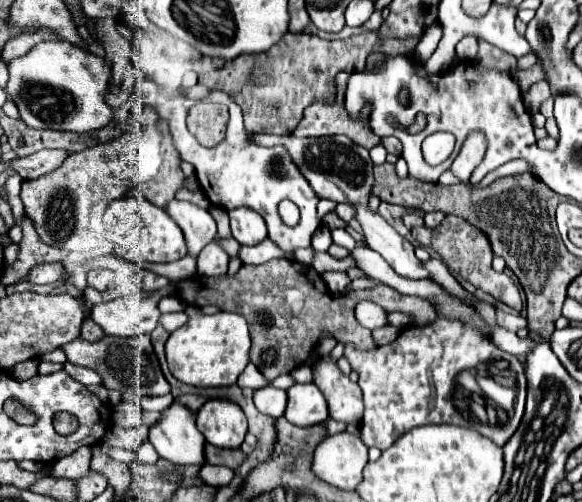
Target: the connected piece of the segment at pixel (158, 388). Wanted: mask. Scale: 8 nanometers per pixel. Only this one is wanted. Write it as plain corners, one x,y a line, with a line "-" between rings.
149,335
133,337
133,339
103,337
101,341
95,341
95,343
83,341
79,337
79,339
71,341
69,345
63,345
61,349
65,351
69,363
97,371
103,377
103,385
107,389
115,389
125,395
137,395
137,397
155,397
155,395
169,393
169,383
161,373
161,367
159,367
155,351
151,347

